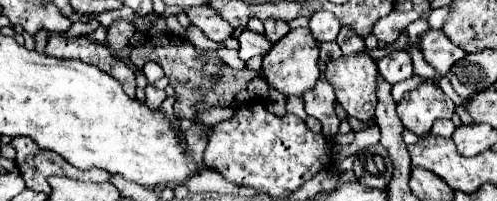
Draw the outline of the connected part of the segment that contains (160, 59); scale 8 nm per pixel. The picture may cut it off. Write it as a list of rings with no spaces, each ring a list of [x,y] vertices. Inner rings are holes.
[[[167,33],[161,39],[147,39],[141,47],[131,49],[131,61],[141,67],[145,61],[155,61],[163,67],[165,75],[169,77],[169,85],[175,89],[175,117],[179,119],[193,119],[199,111],[209,107],[227,107],[235,99],[235,95],[247,87],[247,81],[259,77],[255,71],[245,71],[243,77],[239,77],[239,69],[227,67],[215,53],[209,51],[197,51],[195,45],[191,45],[185,37]],[[211,75],[219,75],[217,83],[211,83]]]

